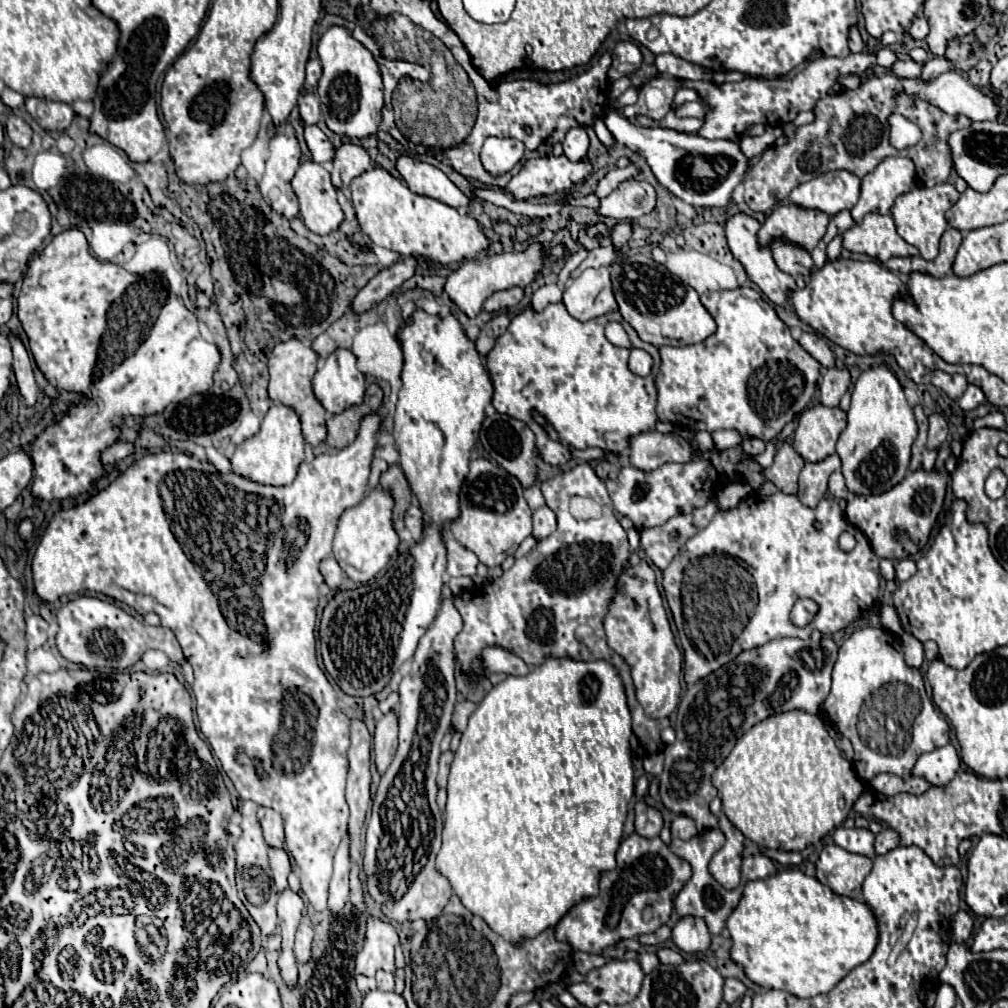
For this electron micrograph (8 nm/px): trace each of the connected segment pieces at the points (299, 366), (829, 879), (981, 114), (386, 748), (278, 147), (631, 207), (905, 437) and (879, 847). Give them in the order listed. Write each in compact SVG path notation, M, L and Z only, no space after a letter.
M291 339L287 343L275 345L271 351L269 363L267 363L267 367L269 367L269 399L295 409L295 413L301 419L303 439L311 447L317 447L327 435L325 409L323 409L323 405L319 405L319 401L315 399L313 389L311 389L311 379L317 371L317 359L319 357L311 347L303 345L301 341Z
M825 845L815 861L817 879L837 895L861 899L861 883L869 875L873 861L865 855L849 853L839 845Z
M947 71L939 75L935 81L927 81L927 83L921 79L901 79L901 83L907 95L919 95L921 99L931 101L939 109L947 109L949 115L967 115L971 121L987 121L987 119L995 121L999 115L999 107L989 95L981 93L977 87L973 87L959 73L953 73L953 71Z
M395 713L383 715L381 721L377 721L377 729L373 735L373 751L375 751L375 765L377 771L383 775L393 761L397 749L397 717Z
M275 135L269 143L271 155L265 165L263 179L259 181L259 191L267 205L273 207L281 217L299 217L299 203L291 189L291 177L299 167L301 149L295 137Z
M627 179L611 195L601 199L597 213L617 219L635 221L641 215L651 213L655 207L655 189L647 181Z
M887 365L873 367L859 375L859 379L855 381L855 387L853 387L851 407L846 415L847 427L837 441L837 455L841 459L841 469L847 479L847 489L857 495L879 495L879 493L889 491L897 483L901 483L905 477L905 471L909 467L911 445L917 437L917 425L915 425L913 409L907 405L903 389Z
M883 829L881 833L875 835L875 853L883 855L899 845L899 835L893 829Z

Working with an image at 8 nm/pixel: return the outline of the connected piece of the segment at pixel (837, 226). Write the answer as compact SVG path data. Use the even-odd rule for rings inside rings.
M841 211L841 213L837 213L837 215L831 219L831 229L833 229L831 237L845 233L845 231L847 231L849 227L853 227L853 225L855 225L855 223L853 223L849 211Z

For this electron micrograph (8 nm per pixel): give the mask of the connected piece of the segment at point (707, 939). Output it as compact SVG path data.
M681 917L673 927L671 939L683 953L701 953L711 945L711 933L699 917Z

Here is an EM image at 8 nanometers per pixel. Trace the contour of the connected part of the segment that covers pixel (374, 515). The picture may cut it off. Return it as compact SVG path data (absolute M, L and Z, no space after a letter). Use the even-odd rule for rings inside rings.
M375 487L359 505L347 509L341 515L333 541L333 555L351 581L367 583L372 580L386 568L391 557L397 553L399 537L393 529L391 509L393 497L385 489Z

